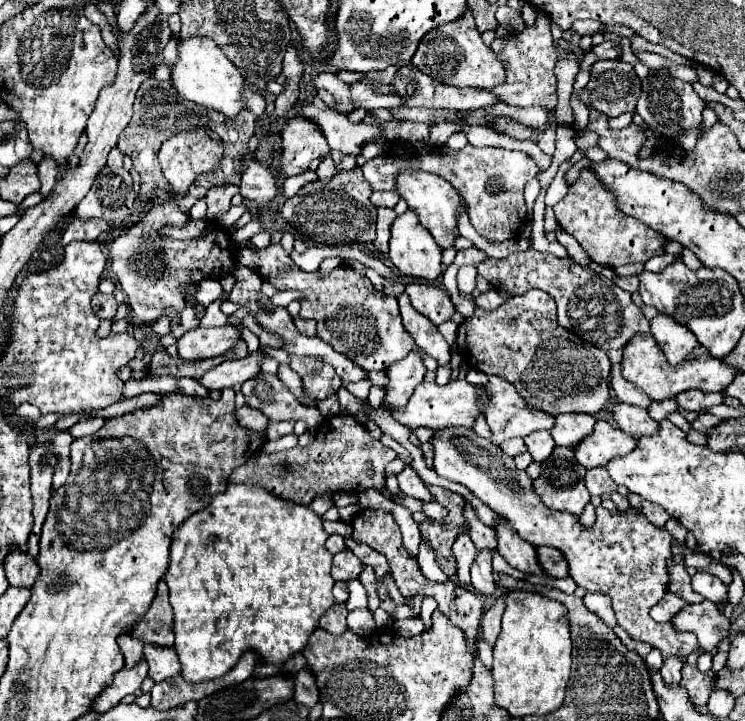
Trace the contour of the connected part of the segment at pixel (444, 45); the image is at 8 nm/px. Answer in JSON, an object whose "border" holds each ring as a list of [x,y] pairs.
{"border":[[[466,11],[466,17],[462,17],[462,21],[454,21],[450,25],[442,25],[426,33],[426,37],[420,41],[416,55],[412,57],[412,67],[426,73],[438,83],[454,87],[492,89],[506,81],[502,63],[496,59],[494,51],[488,49],[488,45],[484,45],[470,11]]]}

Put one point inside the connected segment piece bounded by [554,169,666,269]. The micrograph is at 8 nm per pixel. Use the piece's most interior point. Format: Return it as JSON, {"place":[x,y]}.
{"place":[588,213]}

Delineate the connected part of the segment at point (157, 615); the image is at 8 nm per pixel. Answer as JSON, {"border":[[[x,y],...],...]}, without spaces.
{"border":[[[160,579],[150,609],[132,625],[130,635],[140,641],[172,647],[174,645],[174,613],[168,603],[168,587]]]}

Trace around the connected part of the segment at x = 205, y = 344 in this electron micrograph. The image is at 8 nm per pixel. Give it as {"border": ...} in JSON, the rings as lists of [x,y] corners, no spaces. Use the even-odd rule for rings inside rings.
{"border":[[[196,327],[178,339],[178,355],[182,359],[208,359],[226,353],[238,341],[236,327]]]}

